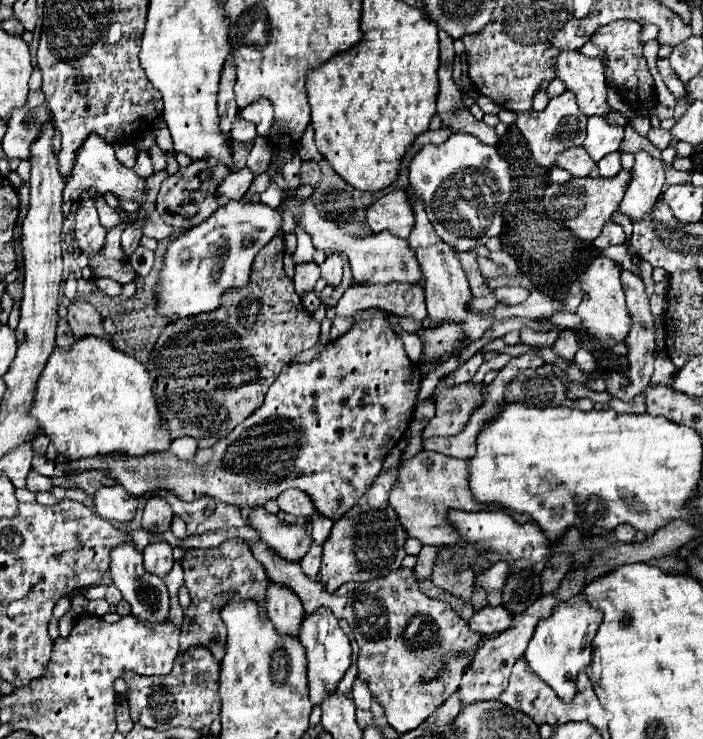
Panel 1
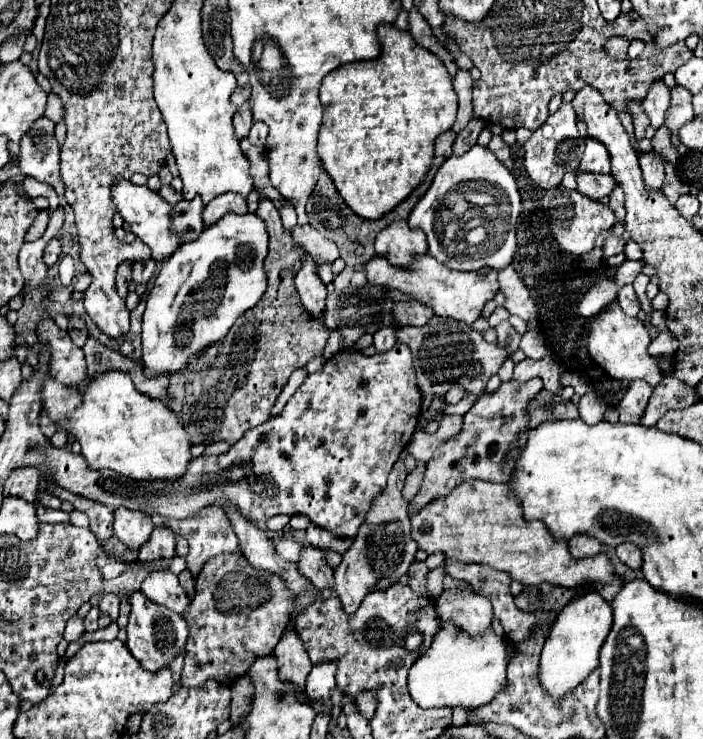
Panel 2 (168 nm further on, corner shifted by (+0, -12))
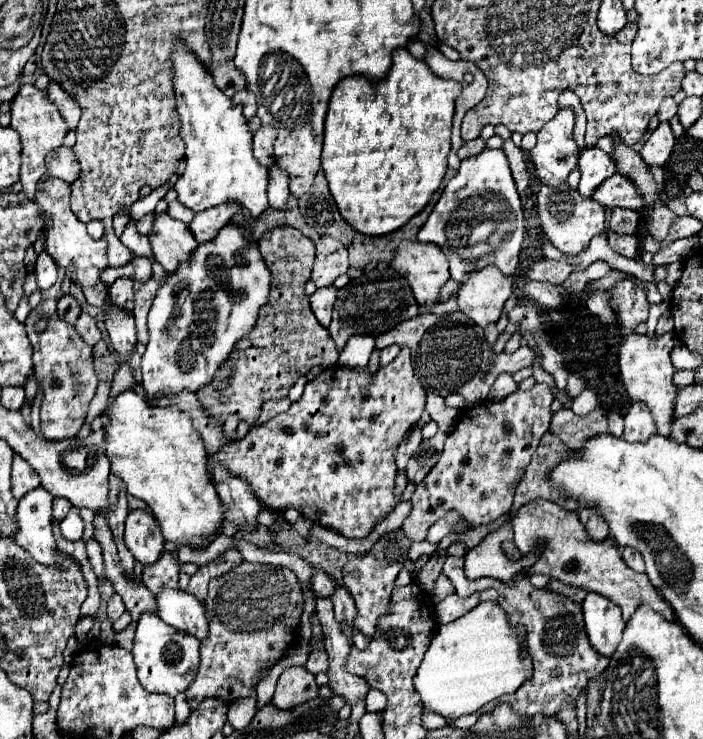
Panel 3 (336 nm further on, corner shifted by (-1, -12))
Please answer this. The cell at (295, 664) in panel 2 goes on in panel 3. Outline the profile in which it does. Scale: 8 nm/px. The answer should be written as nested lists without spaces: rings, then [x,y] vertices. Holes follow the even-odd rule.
[[[293,666],[281,674],[271,704],[275,704],[275,708],[293,708],[311,698],[317,698],[317,692],[319,686],[315,684],[315,676],[301,666]]]

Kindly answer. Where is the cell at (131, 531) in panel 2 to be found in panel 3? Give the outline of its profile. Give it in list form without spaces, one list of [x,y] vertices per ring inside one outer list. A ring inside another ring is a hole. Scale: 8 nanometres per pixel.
[[[133,510],[125,522],[125,544],[141,564],[153,564],[163,554],[163,534],[155,516],[147,510]]]

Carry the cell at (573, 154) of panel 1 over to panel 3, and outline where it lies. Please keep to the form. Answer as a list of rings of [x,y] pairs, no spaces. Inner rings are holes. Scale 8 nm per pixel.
[[[615,174],[607,178],[593,194],[593,200],[603,204],[605,208],[627,208],[639,212],[643,208],[643,196],[627,176]]]

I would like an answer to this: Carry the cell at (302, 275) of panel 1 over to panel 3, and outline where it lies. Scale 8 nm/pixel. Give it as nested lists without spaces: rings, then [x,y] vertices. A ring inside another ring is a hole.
[[[335,286],[317,288],[317,292],[311,296],[311,310],[317,316],[319,324],[325,326],[325,328],[329,328],[329,324],[331,324],[331,312],[333,312],[335,298],[337,298]]]

